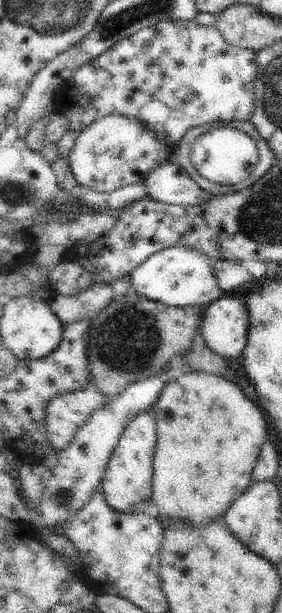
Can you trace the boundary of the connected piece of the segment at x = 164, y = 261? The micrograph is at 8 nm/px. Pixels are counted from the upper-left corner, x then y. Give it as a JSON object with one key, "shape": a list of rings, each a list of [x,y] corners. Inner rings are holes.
{"shape":[[[183,246],[165,248],[150,257],[131,274],[132,292],[167,306],[213,305],[227,294],[224,289],[221,289],[220,279],[216,274],[217,261],[219,260],[201,250]]]}

